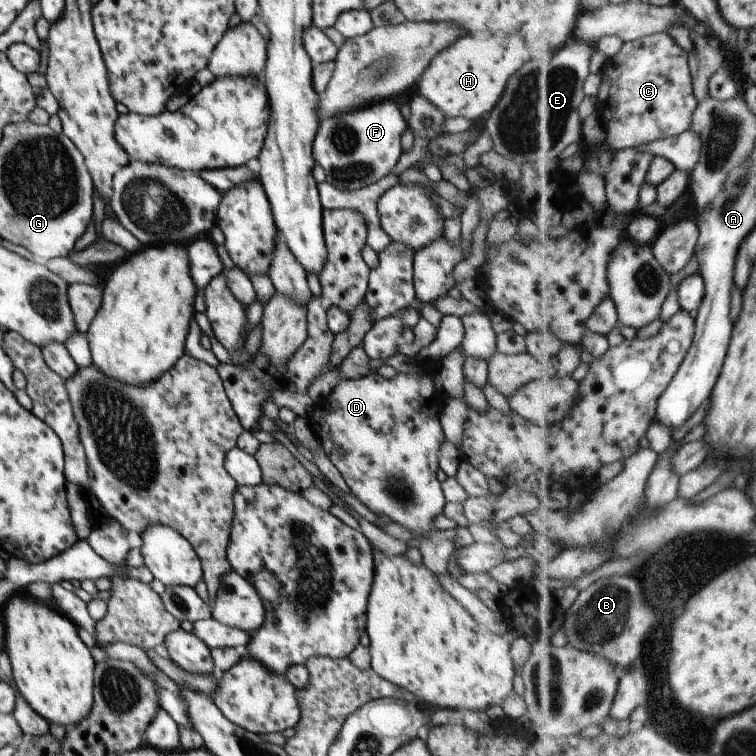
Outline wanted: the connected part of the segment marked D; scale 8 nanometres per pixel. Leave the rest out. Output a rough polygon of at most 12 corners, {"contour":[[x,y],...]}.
{"contour":[[431,371],[341,379],[306,417],[352,495],[420,534],[444,399]]}

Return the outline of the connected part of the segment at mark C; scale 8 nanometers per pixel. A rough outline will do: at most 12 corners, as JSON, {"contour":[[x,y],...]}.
{"contour":[[669,32],[602,70],[610,144],[693,128],[691,53]]}

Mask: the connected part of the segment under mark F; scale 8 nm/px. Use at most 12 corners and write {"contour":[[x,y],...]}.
{"contour":[[394,99],[324,117],[313,155],[358,190],[390,174],[409,124]]}

